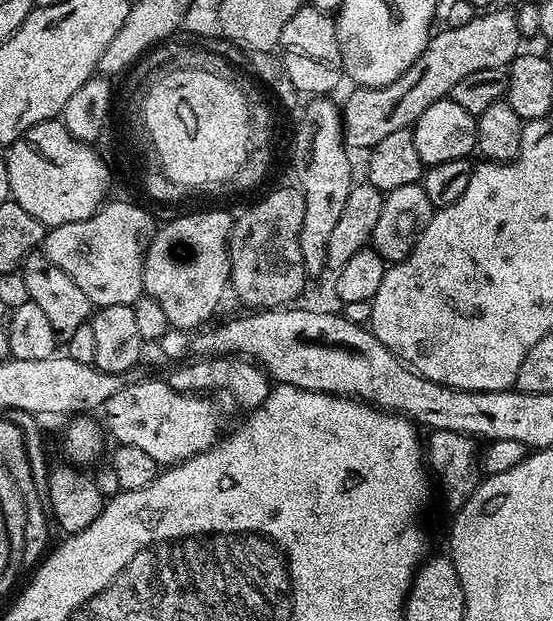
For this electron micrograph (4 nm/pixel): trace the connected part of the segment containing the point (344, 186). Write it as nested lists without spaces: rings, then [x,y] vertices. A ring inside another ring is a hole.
[[[314,97],[307,103],[293,142],[293,168],[296,185],[304,194],[303,227],[299,236],[306,273],[313,277],[326,269],[326,246],[331,231],[343,214],[343,207],[355,183],[349,162],[350,153],[344,145],[344,124],[340,107],[330,97]]]

